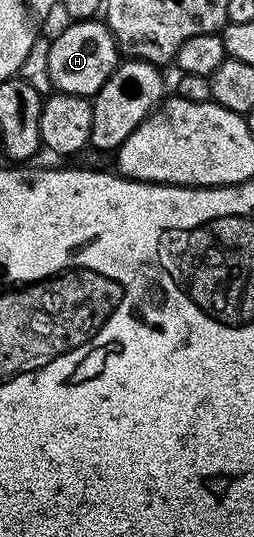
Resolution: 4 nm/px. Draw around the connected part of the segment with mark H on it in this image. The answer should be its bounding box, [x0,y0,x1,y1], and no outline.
[45,18,119,97]

